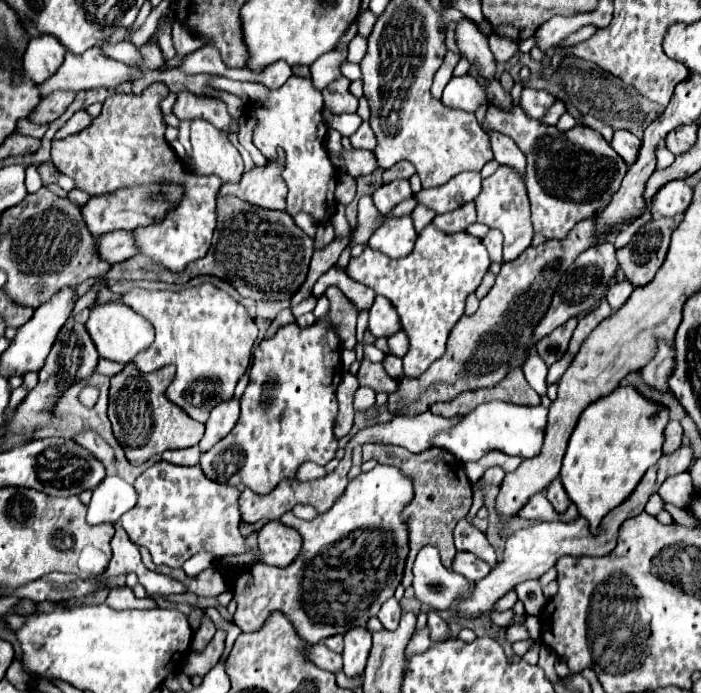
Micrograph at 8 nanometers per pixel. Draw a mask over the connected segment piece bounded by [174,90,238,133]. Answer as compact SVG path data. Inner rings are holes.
M182 90L182 92L178 92L178 100L174 104L174 114L180 120L204 118L204 120L212 122L219 130L228 130L230 133L238 132L238 124L233 121L226 104L220 98L196 96L188 90Z

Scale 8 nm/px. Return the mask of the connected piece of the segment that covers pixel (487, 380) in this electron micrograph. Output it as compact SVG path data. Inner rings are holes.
M588 218L576 224L564 240L546 240L536 248L526 248L516 260L504 262L496 284L480 300L480 308L472 316L462 316L452 328L446 354L430 364L422 376L402 378L398 392L388 396L388 412L400 416L410 416L408 412L420 414L436 402L454 400L460 392L496 386L512 368L522 368L532 352L534 328L548 312L554 288L566 268L578 254L598 242L594 236L594 218Z

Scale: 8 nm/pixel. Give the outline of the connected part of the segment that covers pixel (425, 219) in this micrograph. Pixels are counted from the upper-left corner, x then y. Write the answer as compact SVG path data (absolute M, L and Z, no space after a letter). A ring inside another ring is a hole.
M418 204L414 210L412 210L412 220L414 220L414 228L416 228L416 232L422 232L430 222L432 222L432 218L436 216L436 212L432 212L430 208L424 208L422 204Z

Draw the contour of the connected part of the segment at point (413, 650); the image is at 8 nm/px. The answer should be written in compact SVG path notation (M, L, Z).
M424 628L422 632L414 634L414 636L412 636L412 640L410 640L410 642L408 642L408 646L406 646L406 666L404 666L404 672L408 672L408 662L410 662L410 658L412 658L414 654L422 654L422 652L426 652L428 648L430 648L428 628Z

